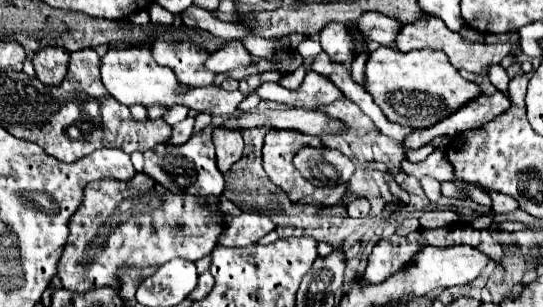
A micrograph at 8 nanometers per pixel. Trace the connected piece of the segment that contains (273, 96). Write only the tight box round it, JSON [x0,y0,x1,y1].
[251,70,345,110]

